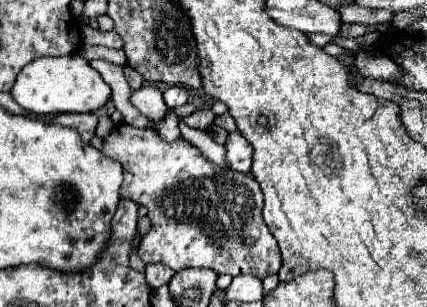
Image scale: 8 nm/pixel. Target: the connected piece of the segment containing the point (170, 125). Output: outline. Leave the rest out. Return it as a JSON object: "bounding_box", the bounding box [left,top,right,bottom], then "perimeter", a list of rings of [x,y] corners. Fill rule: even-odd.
{"bounding_box":[152,111,182,141],"perimeter":[[[172,111],[172,115],[166,115],[166,119],[164,119],[164,123],[160,123],[160,125],[156,125],[156,127],[152,127],[156,133],[158,133],[158,137],[162,139],[162,141],[178,141],[182,135],[180,135],[180,129],[178,129],[178,117],[176,117],[176,113]]]}

